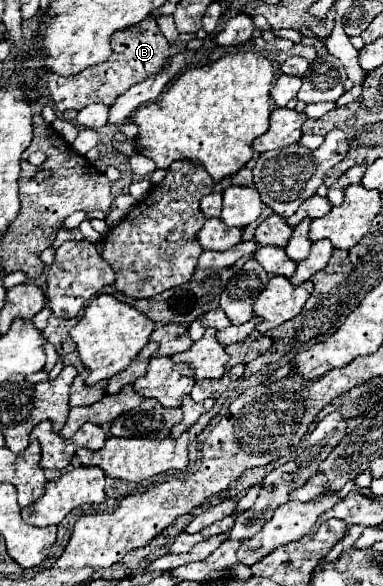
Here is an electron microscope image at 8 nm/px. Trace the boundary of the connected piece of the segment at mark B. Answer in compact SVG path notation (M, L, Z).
M144 18L138 26L132 26L130 30L122 30L122 34L114 34L114 54L106 62L98 66L90 66L82 74L76 74L74 78L64 78L64 76L56 76L48 72L46 88L50 90L50 96L58 112L64 112L70 108L82 110L84 106L94 102L104 102L106 106L112 106L118 94L124 94L130 86L162 70L168 58L168 50L170 50L170 44L162 36L156 20Z

